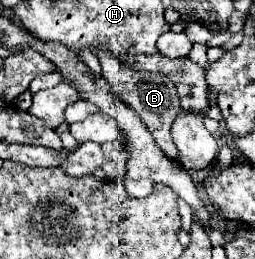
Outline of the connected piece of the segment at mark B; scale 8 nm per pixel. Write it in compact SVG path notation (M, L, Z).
M91 49L91 53L95 53L95 57L99 59L101 69L103 69L101 73L109 81L109 85L115 89L115 95L119 95L135 113L139 113L141 121L147 125L147 129L151 131L153 139L163 149L163 153L169 159L177 159L177 149L175 149L175 143L171 141L171 133L169 133L171 125L179 113L179 95L177 95L173 81L163 73L151 73L151 71L139 73L135 69L129 69L121 61L115 61L115 57L111 57L111 53L107 53L103 49Z

